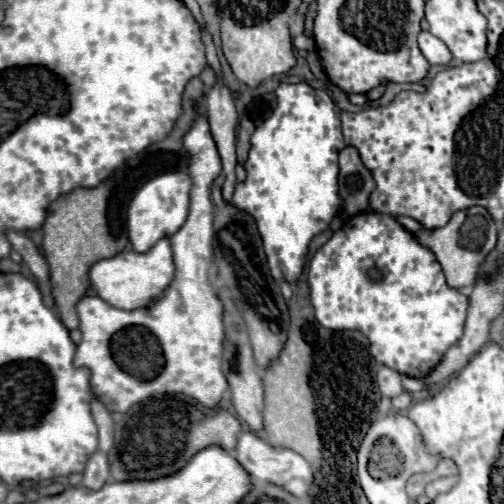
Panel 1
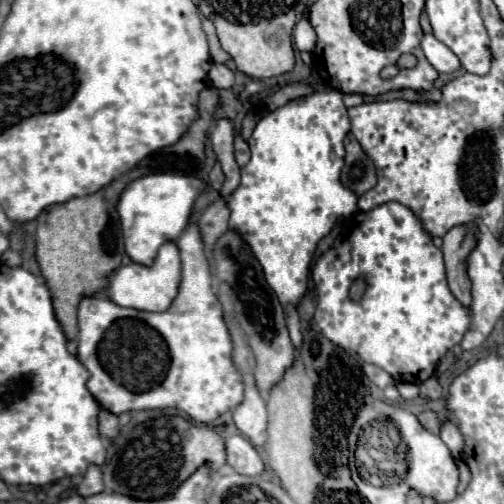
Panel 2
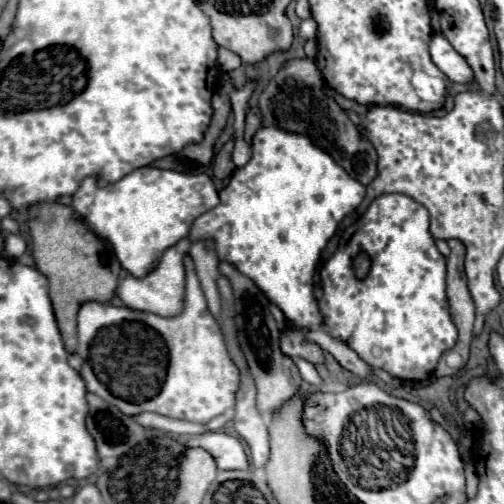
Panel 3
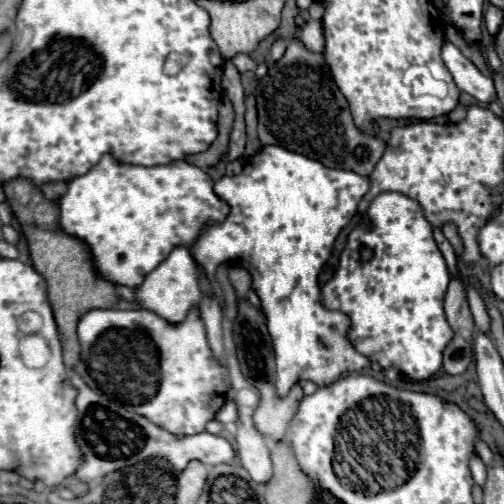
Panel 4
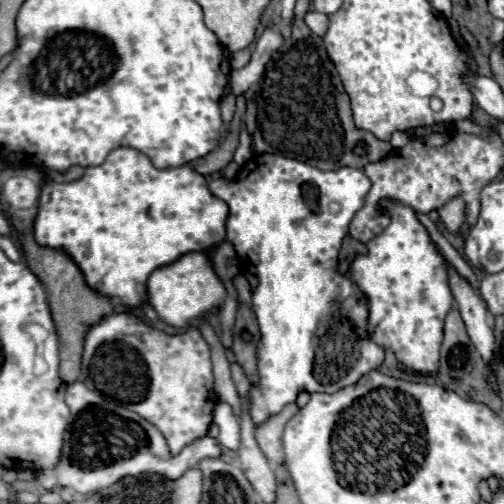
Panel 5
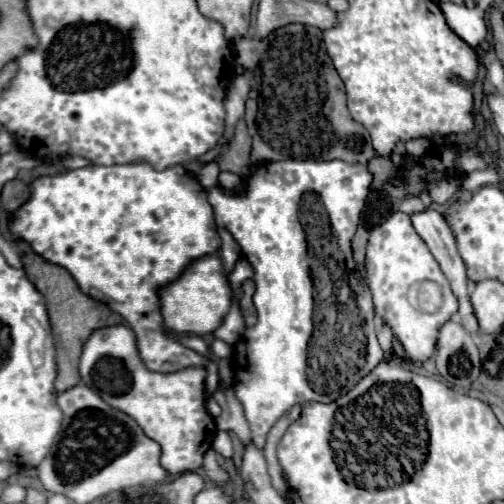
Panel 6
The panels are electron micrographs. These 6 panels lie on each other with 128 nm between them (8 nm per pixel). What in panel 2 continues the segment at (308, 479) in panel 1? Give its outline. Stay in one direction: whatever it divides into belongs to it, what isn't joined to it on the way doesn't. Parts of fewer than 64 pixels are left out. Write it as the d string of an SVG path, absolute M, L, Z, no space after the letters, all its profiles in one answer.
M240 434L226 436L226 462L236 470L238 474L246 476L258 476L264 470L264 464L256 452L256 448Z

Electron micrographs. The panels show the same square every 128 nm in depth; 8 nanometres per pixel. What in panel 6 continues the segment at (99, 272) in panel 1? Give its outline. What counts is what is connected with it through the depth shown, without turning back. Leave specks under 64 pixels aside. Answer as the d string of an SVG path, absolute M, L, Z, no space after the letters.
M216 254L198 258L196 262L192 262L182 272L182 276L176 282L162 288L160 294L162 294L160 298L162 298L164 324L174 332L188 332L198 336L212 334L222 324L222 320L230 310L230 300L232 300L232 288L224 276L222 262Z

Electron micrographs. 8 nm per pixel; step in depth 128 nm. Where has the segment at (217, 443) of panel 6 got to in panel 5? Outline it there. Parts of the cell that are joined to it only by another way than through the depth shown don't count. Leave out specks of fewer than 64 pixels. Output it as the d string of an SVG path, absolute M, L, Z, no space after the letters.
M218 402L214 408L214 422L220 428L218 444L228 450L238 450L240 446L240 422L232 414L232 408L224 402Z

